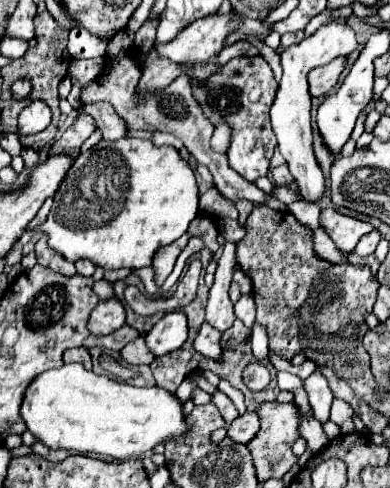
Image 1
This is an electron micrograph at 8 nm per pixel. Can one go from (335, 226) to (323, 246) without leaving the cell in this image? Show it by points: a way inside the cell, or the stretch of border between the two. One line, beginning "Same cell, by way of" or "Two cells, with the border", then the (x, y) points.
Two cells, with the border (320, 226), (327, 232), (327, 235), (333, 240), (333, 243), (335, 243), (335, 247), (338, 249), (338, 252), (347, 255)

